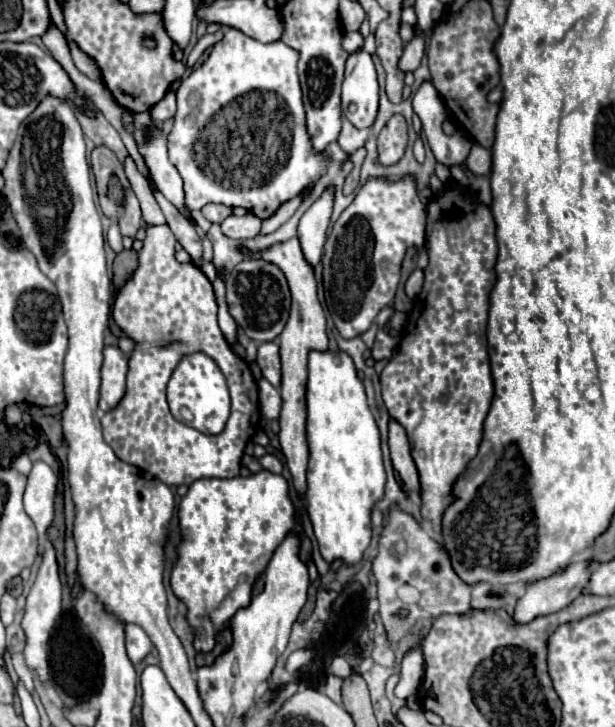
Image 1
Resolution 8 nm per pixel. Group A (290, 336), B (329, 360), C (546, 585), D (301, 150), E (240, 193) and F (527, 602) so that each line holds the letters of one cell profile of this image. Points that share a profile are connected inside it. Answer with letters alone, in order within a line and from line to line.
A
B
C F
D E

